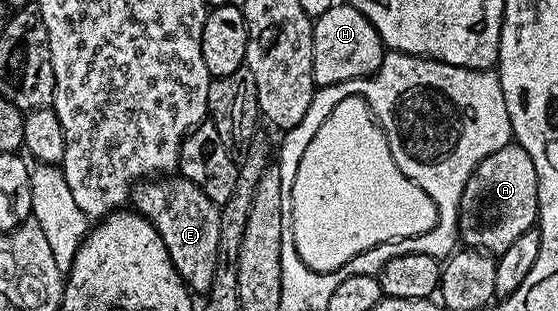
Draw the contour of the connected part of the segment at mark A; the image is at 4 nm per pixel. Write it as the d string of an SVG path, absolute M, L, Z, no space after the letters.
M510 145L491 153L471 173L461 198L461 219L457 222L459 239L466 248L484 251L494 257L503 254L523 233L534 230L537 222L537 174L531 157L519 146Z

